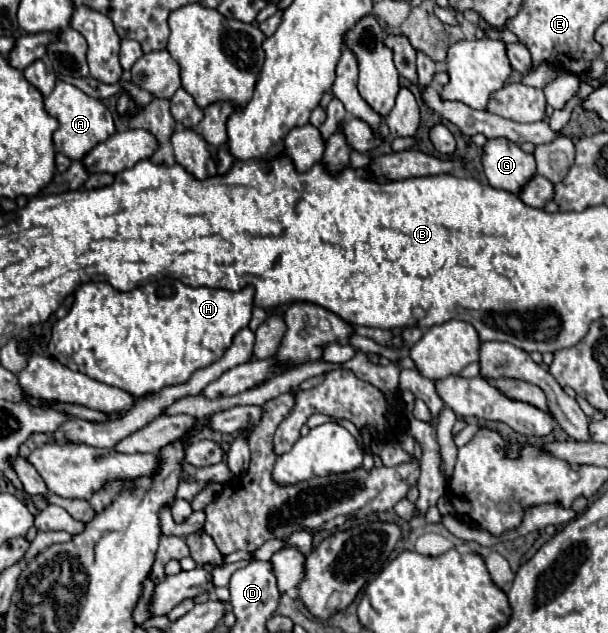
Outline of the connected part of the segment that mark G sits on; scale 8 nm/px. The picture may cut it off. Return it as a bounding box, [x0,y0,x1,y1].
[482,137,536,193]

